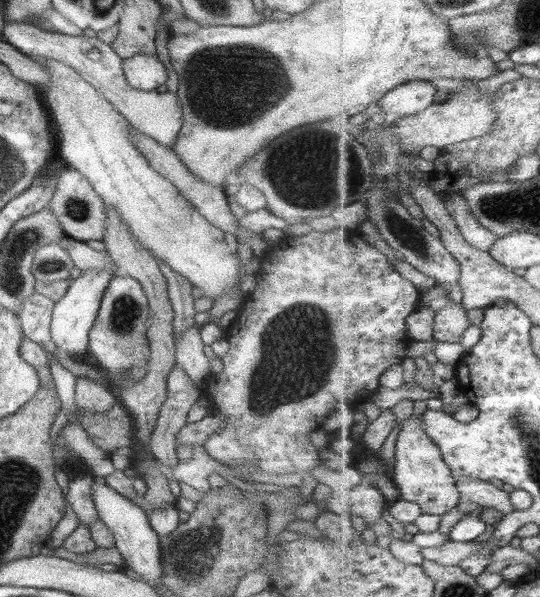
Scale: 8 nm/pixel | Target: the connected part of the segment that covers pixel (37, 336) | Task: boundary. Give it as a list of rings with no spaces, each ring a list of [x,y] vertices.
[[[34,292],[22,302],[17,314],[22,333],[49,352],[55,352],[57,349],[49,332],[52,310],[53,301]]]

